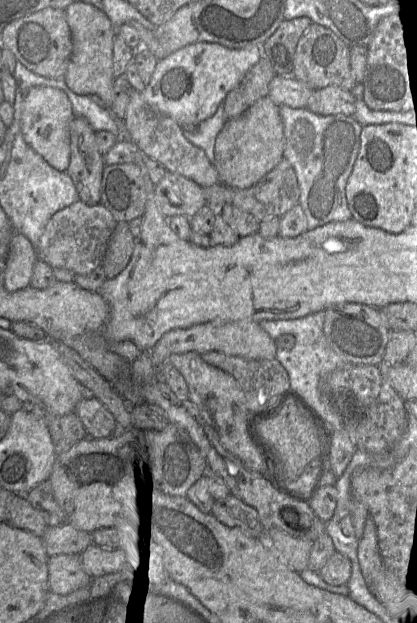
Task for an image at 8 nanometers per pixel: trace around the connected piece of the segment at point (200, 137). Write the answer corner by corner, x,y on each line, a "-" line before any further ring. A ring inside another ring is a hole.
223,103
210,118
196,125
184,125
182,129
185,133
185,138
193,145
201,148
209,161
214,164
215,160
215,143
218,134
223,129
226,123

